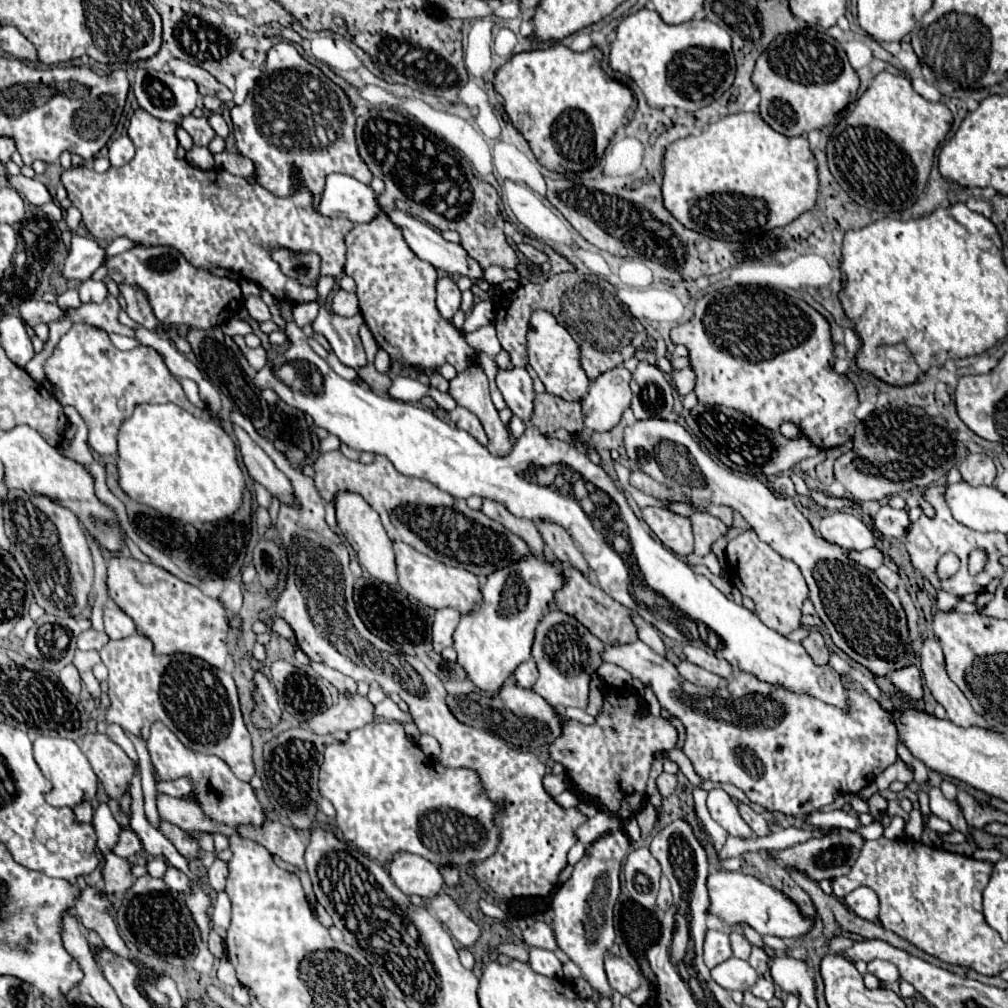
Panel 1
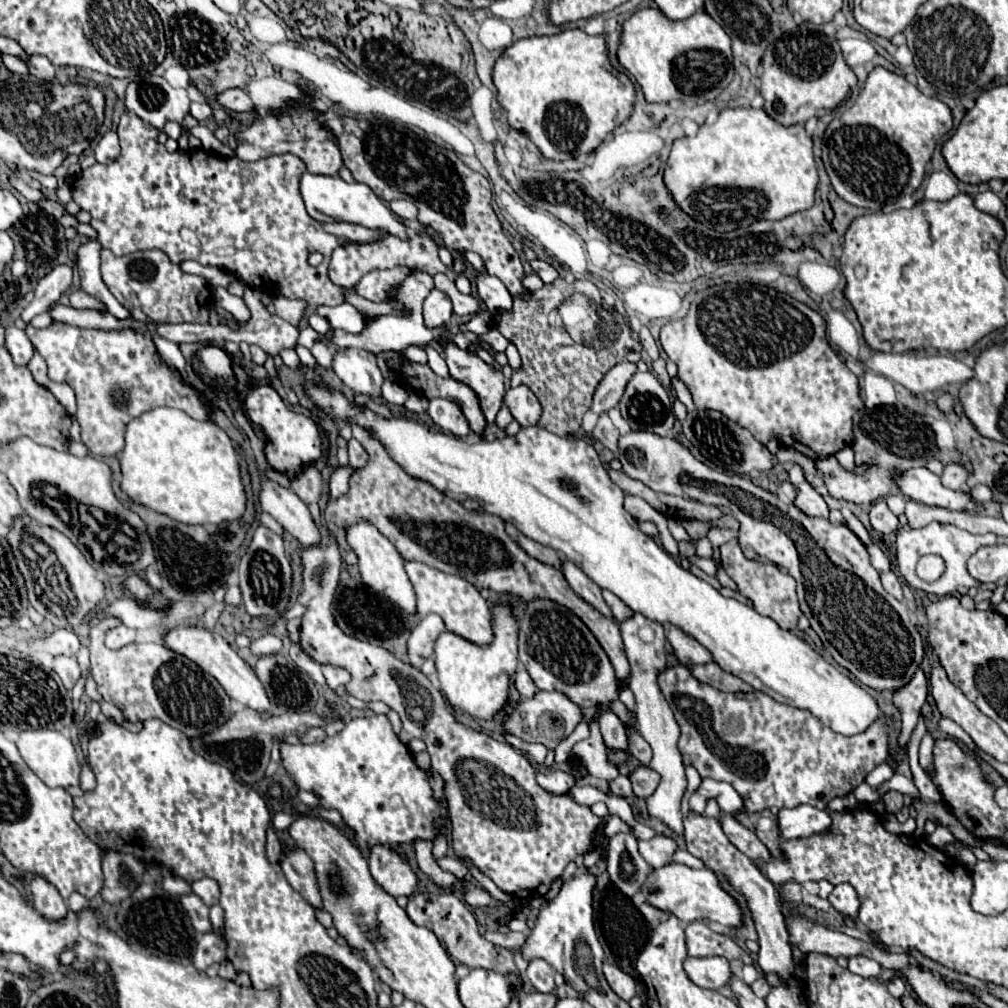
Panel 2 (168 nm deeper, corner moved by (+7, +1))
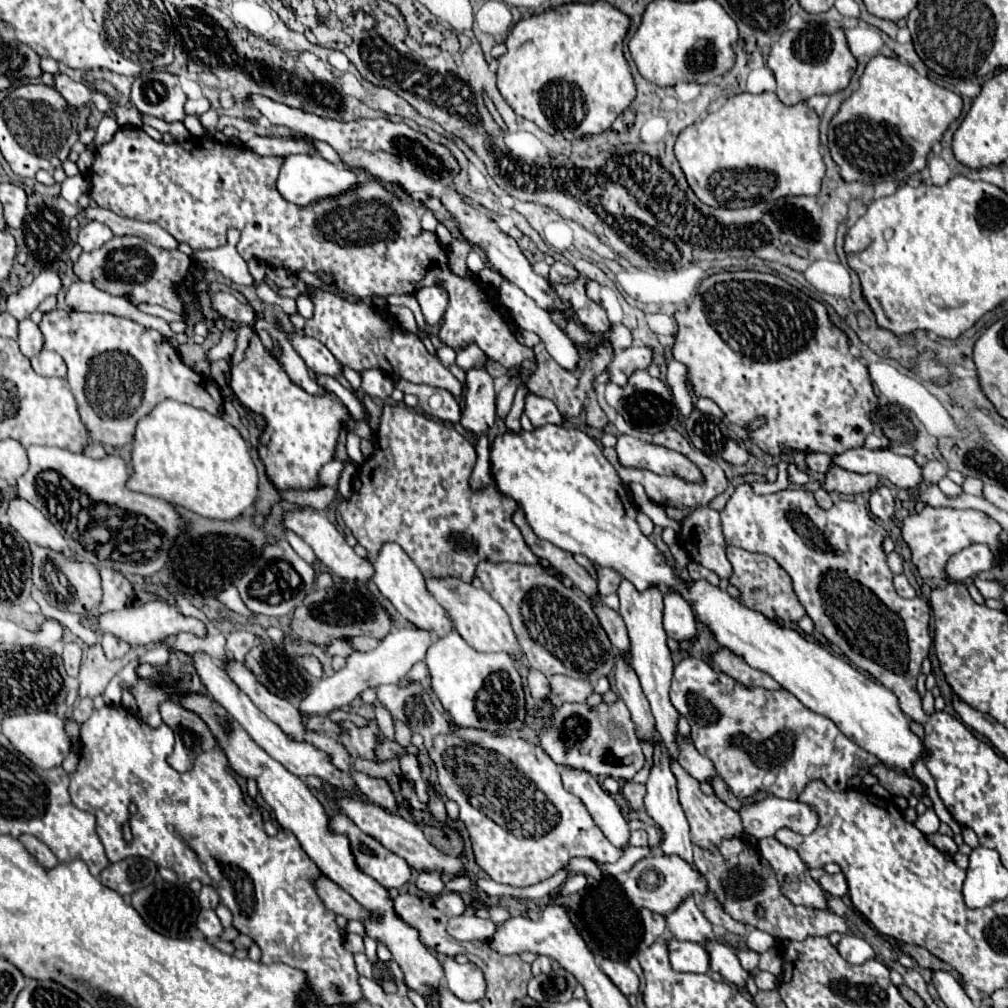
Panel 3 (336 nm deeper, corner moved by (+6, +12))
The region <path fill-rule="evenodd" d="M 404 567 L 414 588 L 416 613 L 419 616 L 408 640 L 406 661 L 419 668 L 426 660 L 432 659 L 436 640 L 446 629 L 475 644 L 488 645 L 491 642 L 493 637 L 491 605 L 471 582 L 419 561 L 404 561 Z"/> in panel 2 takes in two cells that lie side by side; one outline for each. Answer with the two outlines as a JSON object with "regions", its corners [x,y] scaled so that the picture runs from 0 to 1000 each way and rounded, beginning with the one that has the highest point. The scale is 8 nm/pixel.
{"regions":[[[[401,557],[401,563],[411,583],[414,611],[432,608],[439,613],[443,626],[455,629],[471,639],[484,640],[487,637],[489,632],[487,600],[467,577],[416,557]]],[[[429,608],[416,612],[405,635],[403,656],[416,663],[423,655],[429,654],[433,635],[440,625],[442,622],[438,611]]]]}

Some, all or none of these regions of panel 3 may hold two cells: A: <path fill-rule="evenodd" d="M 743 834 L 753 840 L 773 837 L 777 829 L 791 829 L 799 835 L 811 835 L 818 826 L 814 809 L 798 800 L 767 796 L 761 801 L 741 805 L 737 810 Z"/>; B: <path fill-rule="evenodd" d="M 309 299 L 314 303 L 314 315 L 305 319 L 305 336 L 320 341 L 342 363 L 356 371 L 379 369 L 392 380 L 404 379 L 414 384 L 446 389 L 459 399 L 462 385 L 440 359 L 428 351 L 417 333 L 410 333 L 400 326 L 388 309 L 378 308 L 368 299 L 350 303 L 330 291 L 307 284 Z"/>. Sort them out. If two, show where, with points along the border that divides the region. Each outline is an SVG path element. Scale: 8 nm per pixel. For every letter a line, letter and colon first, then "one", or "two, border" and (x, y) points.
A: one
B: one

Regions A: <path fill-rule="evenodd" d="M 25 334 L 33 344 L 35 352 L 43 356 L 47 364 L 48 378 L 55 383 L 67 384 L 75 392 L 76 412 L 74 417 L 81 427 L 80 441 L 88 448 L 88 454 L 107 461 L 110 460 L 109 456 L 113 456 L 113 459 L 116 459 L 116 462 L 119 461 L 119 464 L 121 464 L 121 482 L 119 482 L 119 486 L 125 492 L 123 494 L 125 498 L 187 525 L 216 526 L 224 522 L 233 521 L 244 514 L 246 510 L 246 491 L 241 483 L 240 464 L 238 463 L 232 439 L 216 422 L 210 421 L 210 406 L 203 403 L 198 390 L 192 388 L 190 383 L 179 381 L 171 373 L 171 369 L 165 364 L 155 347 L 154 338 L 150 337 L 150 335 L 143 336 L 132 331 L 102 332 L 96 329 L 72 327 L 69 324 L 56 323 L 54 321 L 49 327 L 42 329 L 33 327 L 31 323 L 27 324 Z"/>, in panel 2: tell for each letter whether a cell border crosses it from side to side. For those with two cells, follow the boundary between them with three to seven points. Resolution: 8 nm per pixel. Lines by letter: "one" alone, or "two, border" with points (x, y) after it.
A: two, border (209, 421), (195, 419), (169, 405), (143, 411), (124, 428), (123, 447), (116, 459)

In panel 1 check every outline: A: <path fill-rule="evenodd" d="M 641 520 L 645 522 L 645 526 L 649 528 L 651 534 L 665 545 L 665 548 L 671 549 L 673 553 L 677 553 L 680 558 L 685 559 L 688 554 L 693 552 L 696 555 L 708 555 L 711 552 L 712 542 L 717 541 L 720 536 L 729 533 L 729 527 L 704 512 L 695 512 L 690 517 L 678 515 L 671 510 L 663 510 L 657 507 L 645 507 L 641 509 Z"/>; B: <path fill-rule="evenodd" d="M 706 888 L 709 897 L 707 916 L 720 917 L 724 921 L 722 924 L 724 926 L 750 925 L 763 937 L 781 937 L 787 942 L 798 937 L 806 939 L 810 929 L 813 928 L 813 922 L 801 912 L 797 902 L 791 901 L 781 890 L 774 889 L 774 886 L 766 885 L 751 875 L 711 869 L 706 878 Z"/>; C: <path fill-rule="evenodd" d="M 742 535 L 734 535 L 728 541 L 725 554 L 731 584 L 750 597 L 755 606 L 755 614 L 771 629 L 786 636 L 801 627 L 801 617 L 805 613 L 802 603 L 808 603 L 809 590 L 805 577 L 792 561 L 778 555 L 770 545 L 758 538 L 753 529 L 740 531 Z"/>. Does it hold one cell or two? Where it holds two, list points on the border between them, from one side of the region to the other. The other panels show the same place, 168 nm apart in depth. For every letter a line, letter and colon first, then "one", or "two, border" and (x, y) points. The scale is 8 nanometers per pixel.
A: two, border (689, 518), (693, 534), (693, 551)
B: one
C: one

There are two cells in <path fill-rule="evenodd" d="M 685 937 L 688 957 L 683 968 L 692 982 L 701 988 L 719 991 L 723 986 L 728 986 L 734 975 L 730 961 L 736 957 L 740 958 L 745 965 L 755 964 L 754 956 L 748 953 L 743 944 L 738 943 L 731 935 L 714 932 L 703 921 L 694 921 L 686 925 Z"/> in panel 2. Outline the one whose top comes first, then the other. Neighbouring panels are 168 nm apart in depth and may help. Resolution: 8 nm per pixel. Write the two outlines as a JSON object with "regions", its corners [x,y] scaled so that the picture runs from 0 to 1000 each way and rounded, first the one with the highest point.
{"regions":[[[[688,914],[681,918],[680,930],[683,949],[714,948],[723,953],[732,949],[739,957],[749,956],[748,948],[742,945],[737,937],[732,936],[725,928],[708,925],[697,914]]],[[[714,948],[688,950],[682,949],[678,960],[688,975],[695,980],[713,983],[722,978],[728,967],[724,953]]]]}

